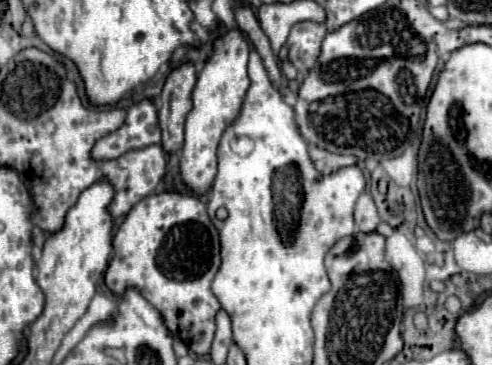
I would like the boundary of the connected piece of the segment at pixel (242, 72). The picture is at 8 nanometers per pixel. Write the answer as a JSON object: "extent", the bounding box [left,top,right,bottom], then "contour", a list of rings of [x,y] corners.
{"extent":[180,29,250,195],"contour":[[[238,29],[228,31],[224,37],[220,37],[214,43],[214,55],[206,61],[192,99],[194,107],[186,117],[186,141],[182,147],[180,157],[180,175],[188,189],[192,189],[198,195],[204,195],[210,191],[212,181],[216,177],[216,147],[224,133],[224,129],[240,115],[244,95],[250,87],[250,79],[247,73],[250,47],[243,33]]]}

